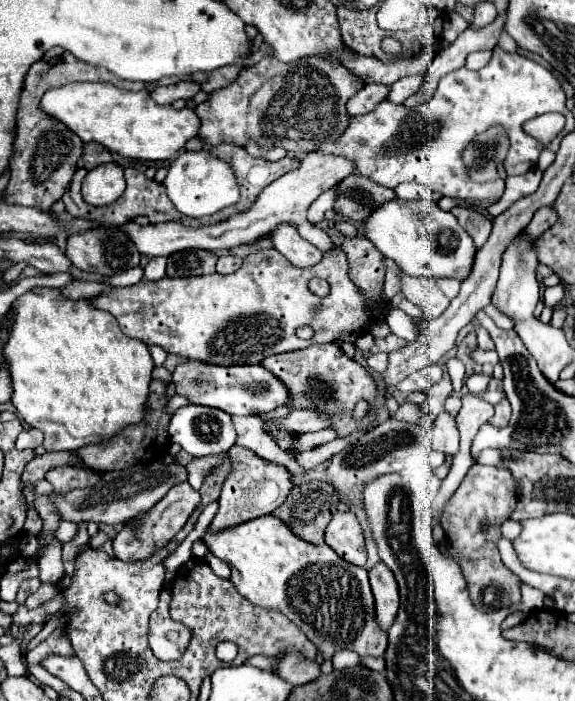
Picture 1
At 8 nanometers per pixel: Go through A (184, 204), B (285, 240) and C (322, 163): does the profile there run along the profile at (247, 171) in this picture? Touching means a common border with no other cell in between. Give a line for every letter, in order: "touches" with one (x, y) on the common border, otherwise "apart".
A: touches (235, 177)
B: apart
C: touches (262, 190)

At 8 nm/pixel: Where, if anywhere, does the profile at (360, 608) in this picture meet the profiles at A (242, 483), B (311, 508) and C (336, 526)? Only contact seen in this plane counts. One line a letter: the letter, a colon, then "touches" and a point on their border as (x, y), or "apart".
A: touches (239, 523)
B: touches (293, 532)
C: touches (341, 557)

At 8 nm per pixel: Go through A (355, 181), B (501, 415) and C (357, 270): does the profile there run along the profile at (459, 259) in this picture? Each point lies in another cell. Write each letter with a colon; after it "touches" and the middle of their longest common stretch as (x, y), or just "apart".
A: touches (377, 209)
B: apart
C: touches (375, 245)

